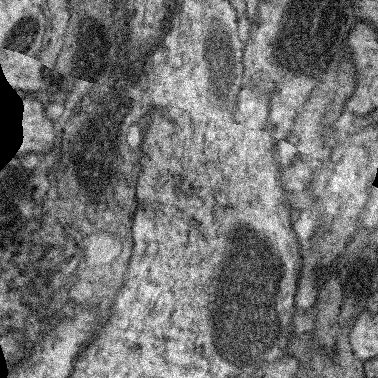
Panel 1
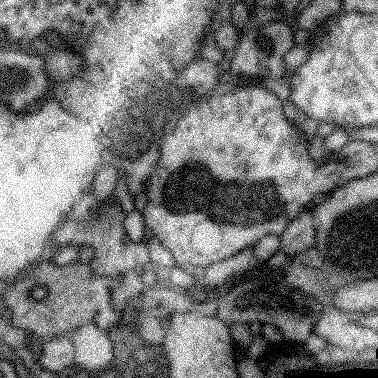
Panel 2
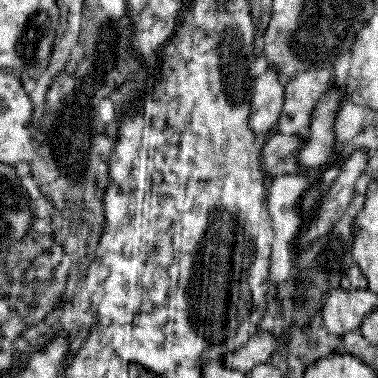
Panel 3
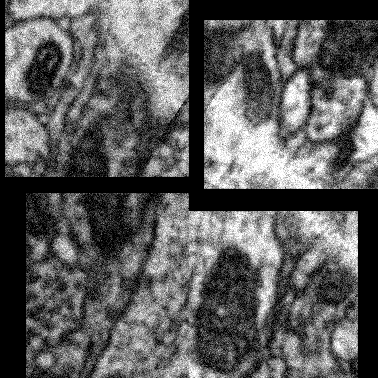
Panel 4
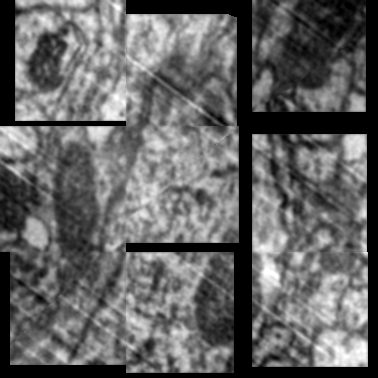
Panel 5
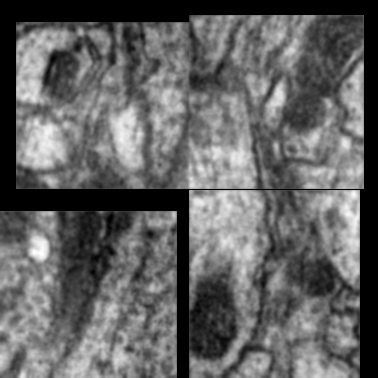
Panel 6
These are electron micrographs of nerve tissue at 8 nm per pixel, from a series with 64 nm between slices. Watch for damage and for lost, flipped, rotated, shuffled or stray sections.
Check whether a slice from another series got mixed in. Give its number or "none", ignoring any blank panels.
2

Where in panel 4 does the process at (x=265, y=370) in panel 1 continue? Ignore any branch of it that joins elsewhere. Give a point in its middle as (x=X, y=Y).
(x=270, y=370)

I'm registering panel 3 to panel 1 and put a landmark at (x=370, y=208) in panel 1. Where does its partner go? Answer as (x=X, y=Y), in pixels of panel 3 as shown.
(x=343, y=182)

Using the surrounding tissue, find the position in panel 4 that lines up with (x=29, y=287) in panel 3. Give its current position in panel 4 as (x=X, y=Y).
(x=44, y=301)

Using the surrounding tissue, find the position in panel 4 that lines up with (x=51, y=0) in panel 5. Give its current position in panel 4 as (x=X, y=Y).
(x=51, y=9)

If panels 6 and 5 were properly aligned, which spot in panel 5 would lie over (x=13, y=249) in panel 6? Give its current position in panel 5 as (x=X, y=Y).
(x=12, y=238)

